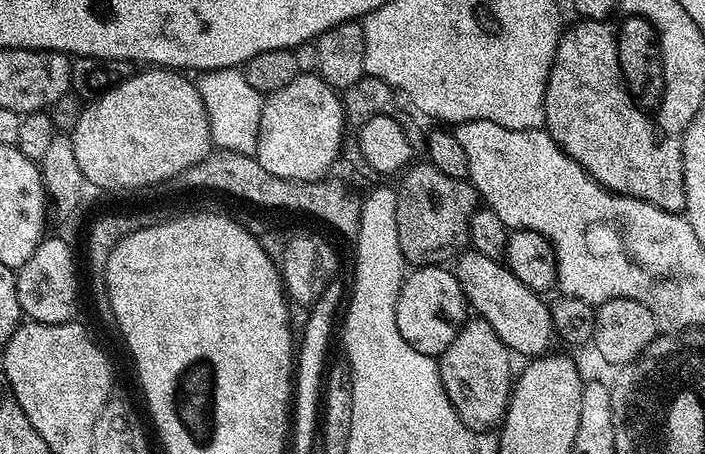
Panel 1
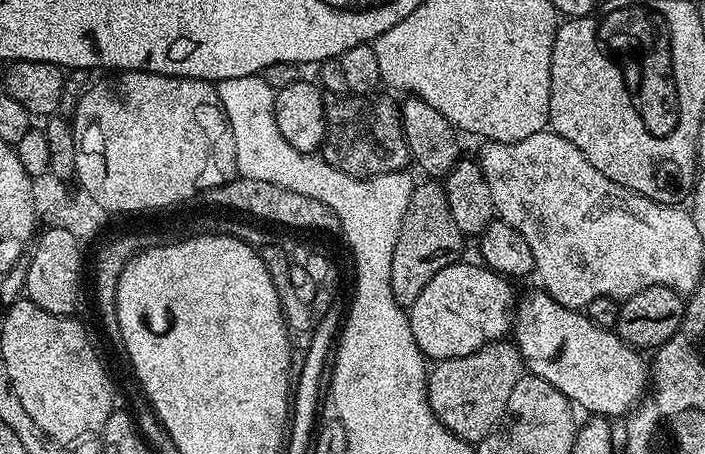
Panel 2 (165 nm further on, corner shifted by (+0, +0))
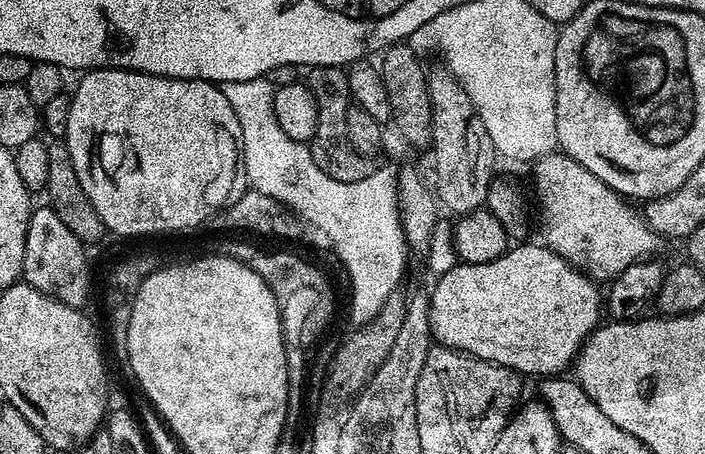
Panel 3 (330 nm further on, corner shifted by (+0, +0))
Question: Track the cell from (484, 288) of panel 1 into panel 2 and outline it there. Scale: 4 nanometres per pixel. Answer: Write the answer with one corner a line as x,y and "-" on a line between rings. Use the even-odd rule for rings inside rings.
537,290
537,292
532,292
529,296
519,297
518,303
514,308
514,336
516,332
516,337
514,337
514,343
516,349
520,351
520,357
524,360
525,369
531,375
542,378
546,382
550,382
550,386
554,386
557,390
562,393
562,395
568,399
577,409
585,408
585,413
595,414
597,416
603,416
605,418
613,418
612,416
623,417
625,414
632,411
637,404
640,403
642,397
645,395
646,389
650,384
650,368
643,360
641,353
637,349
629,346
621,336
616,335
615,331
611,328
603,328
598,326
594,321
589,318
583,311
567,308
562,306
558,302
554,302
554,298
550,298
547,292
543,290

